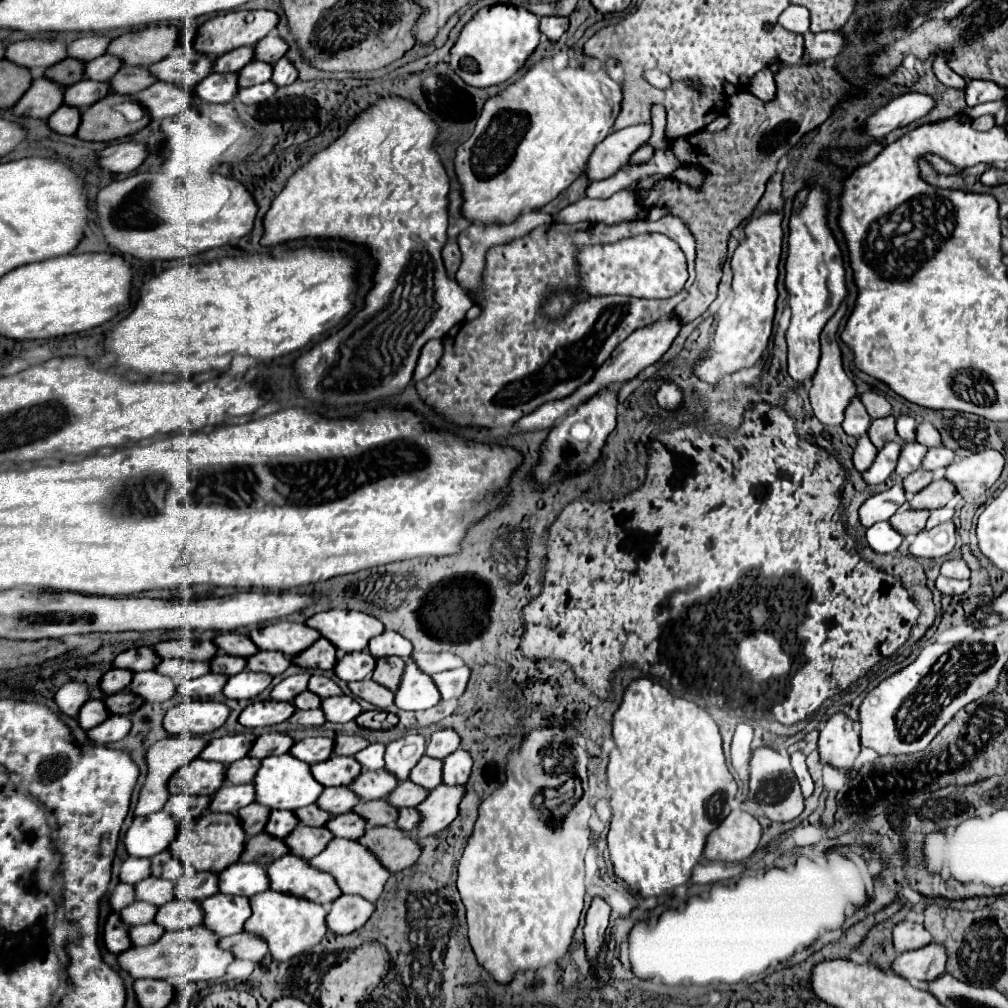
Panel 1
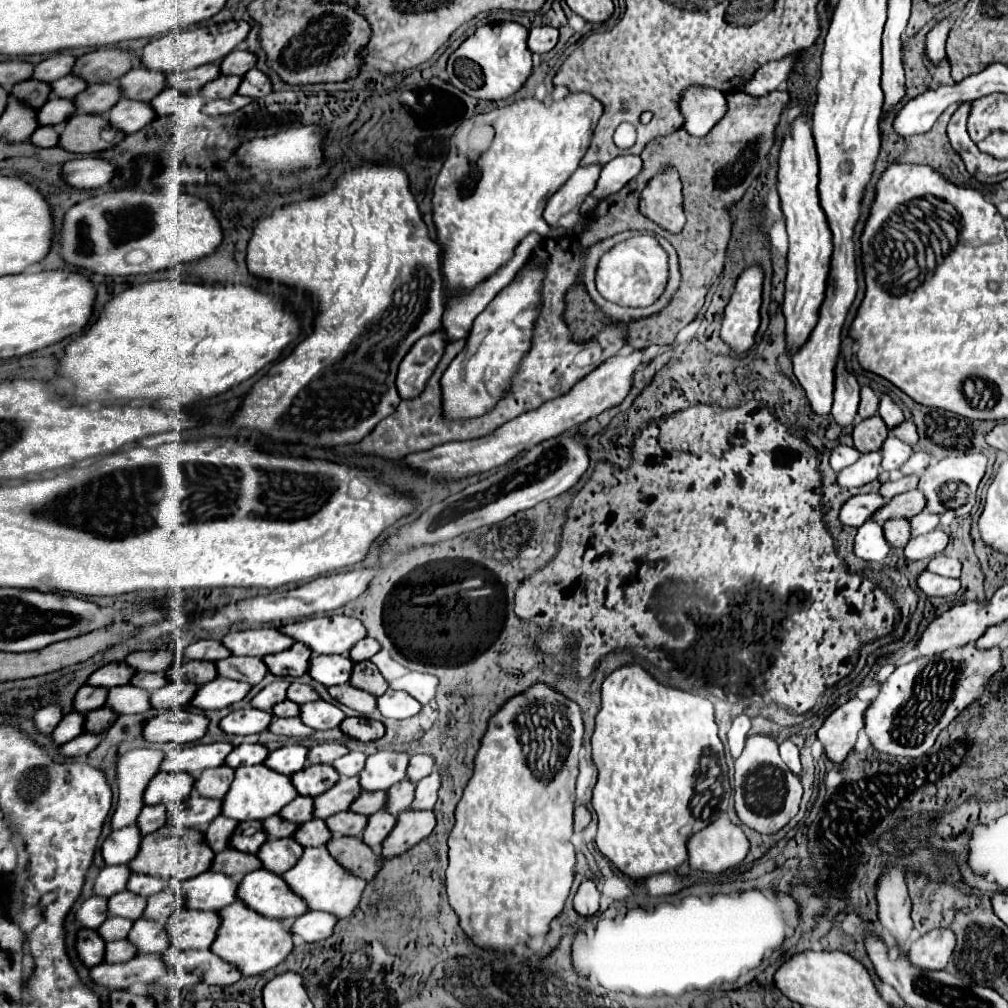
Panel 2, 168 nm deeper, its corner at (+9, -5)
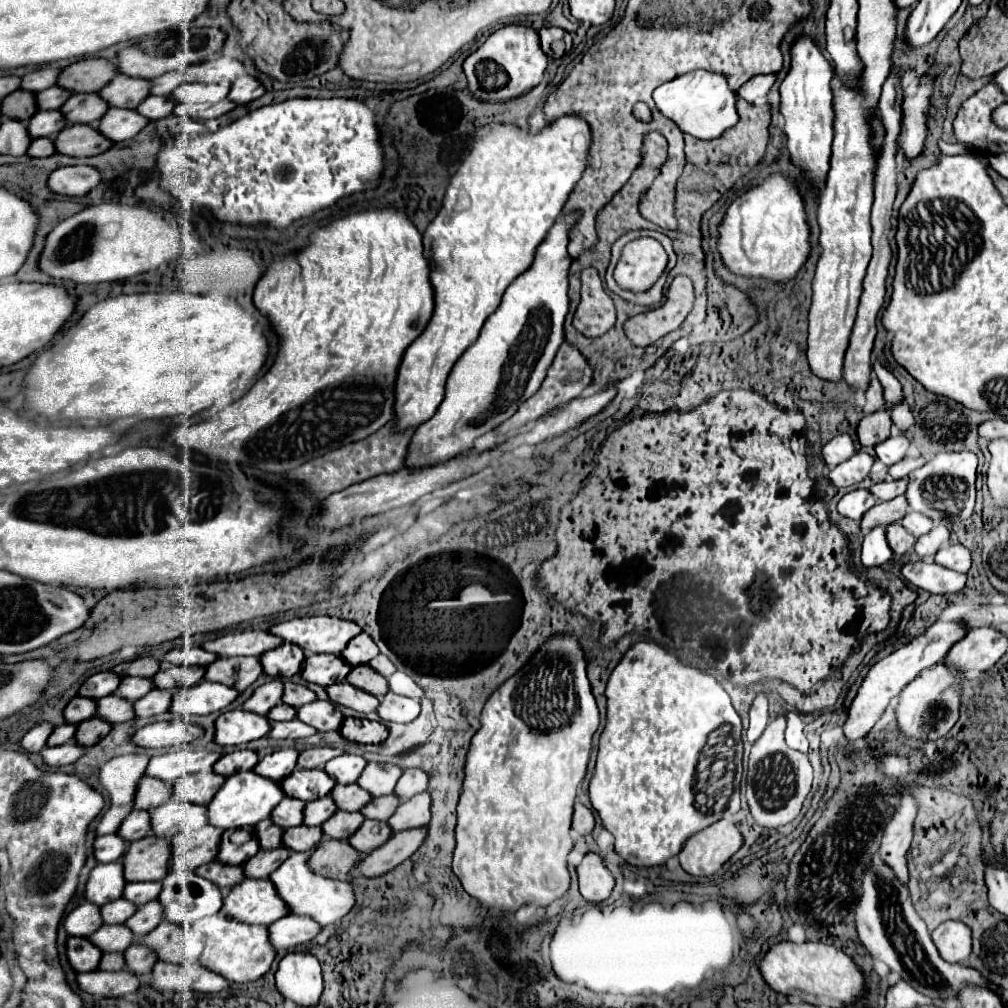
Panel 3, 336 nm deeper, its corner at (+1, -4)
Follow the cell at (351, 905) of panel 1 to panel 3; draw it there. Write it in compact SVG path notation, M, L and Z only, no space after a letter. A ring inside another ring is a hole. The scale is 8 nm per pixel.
M283 916L281 920L269 924L269 944L275 950L287 950L313 940L319 932L321 928L313 920L301 916Z

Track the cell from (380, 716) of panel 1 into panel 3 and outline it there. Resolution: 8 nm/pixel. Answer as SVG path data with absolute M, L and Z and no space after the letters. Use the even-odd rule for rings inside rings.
M345 718L339 732L343 738L359 744L379 744L387 738L387 726L367 718Z

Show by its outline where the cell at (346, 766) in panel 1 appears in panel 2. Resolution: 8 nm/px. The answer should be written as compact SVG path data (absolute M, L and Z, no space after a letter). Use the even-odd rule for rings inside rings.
M309 765L307 769L297 771L291 781L301 795L317 797L329 789L329 785L337 783L339 775L331 765Z

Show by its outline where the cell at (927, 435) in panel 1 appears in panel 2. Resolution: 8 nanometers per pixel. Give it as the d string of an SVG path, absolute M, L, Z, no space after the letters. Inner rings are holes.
M903 421L903 425L897 425L893 429L893 435L897 439L901 439L903 443L909 443L909 445L917 445L919 443L919 435L917 435L917 429L915 429L913 421Z

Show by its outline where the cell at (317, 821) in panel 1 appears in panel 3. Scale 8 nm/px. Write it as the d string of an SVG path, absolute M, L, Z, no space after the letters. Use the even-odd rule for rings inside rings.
M261 820L259 824L253 826L253 836L257 838L261 850L273 850L273 848L279 848L281 834L283 834L283 828L271 824L271 820Z

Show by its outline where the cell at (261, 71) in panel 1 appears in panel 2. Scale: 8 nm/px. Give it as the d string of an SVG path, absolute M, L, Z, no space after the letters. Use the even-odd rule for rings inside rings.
M223 75L223 77L219 77L219 81L211 81L211 85L205 85L201 89L201 93L205 99L217 99L217 97L227 99L237 93L241 81L243 81L243 77L239 77L239 75Z

